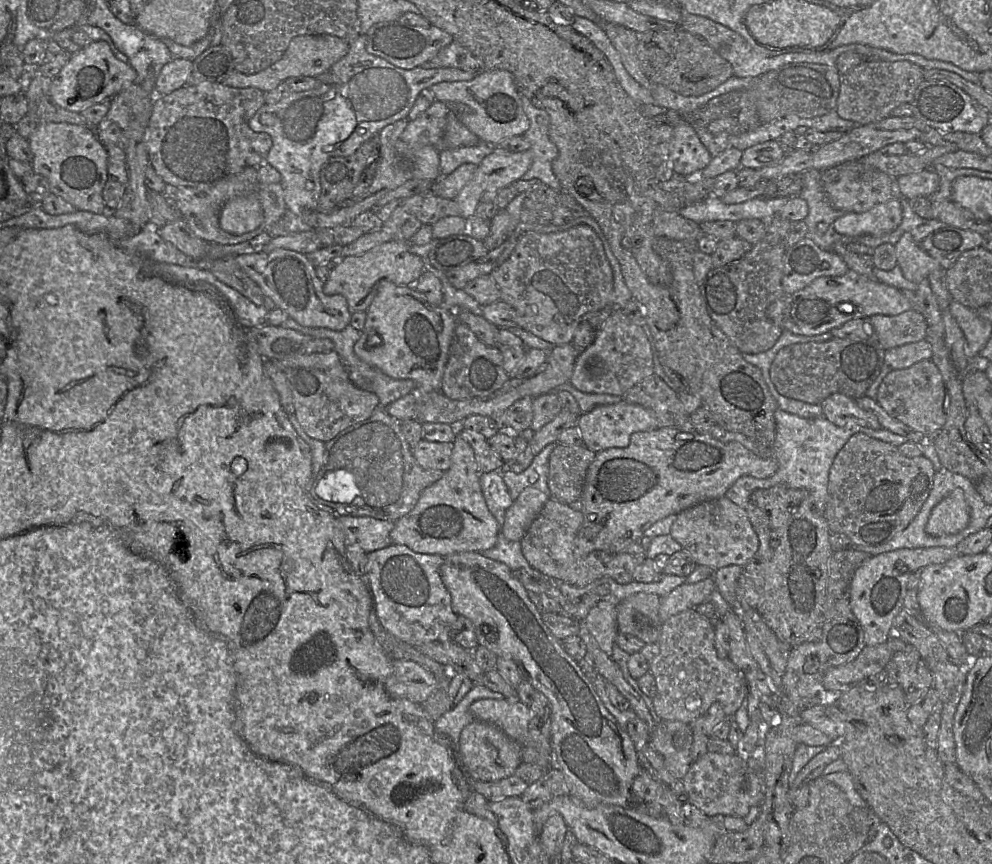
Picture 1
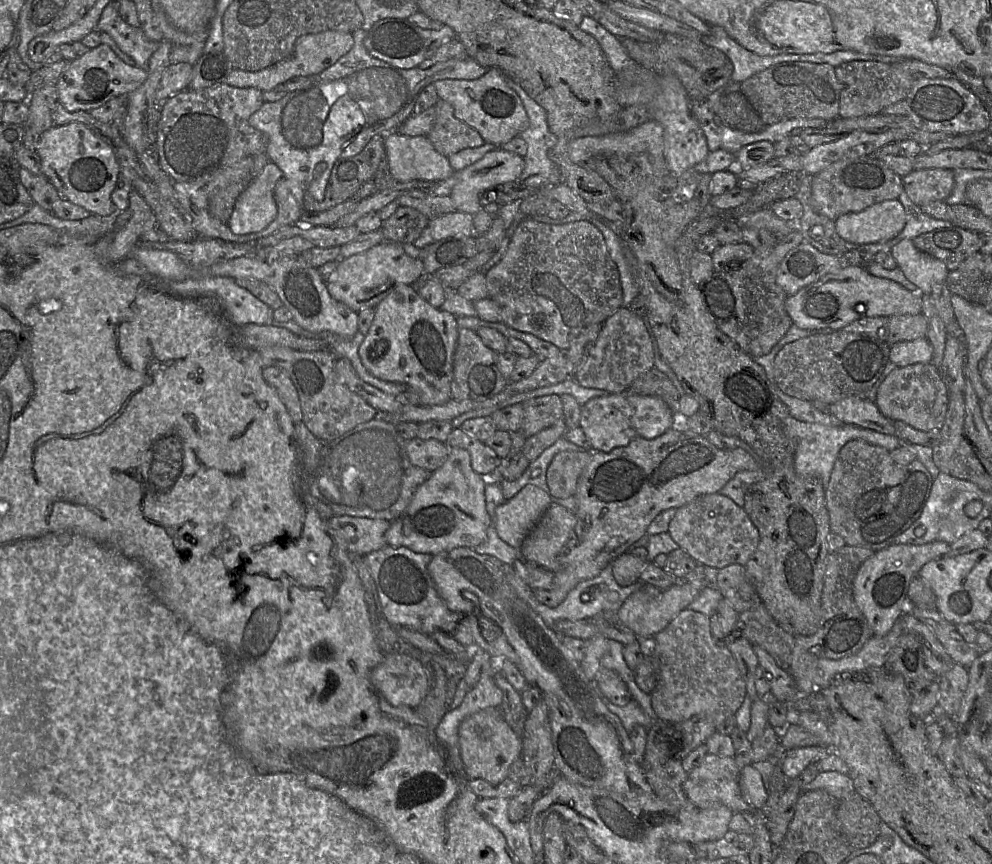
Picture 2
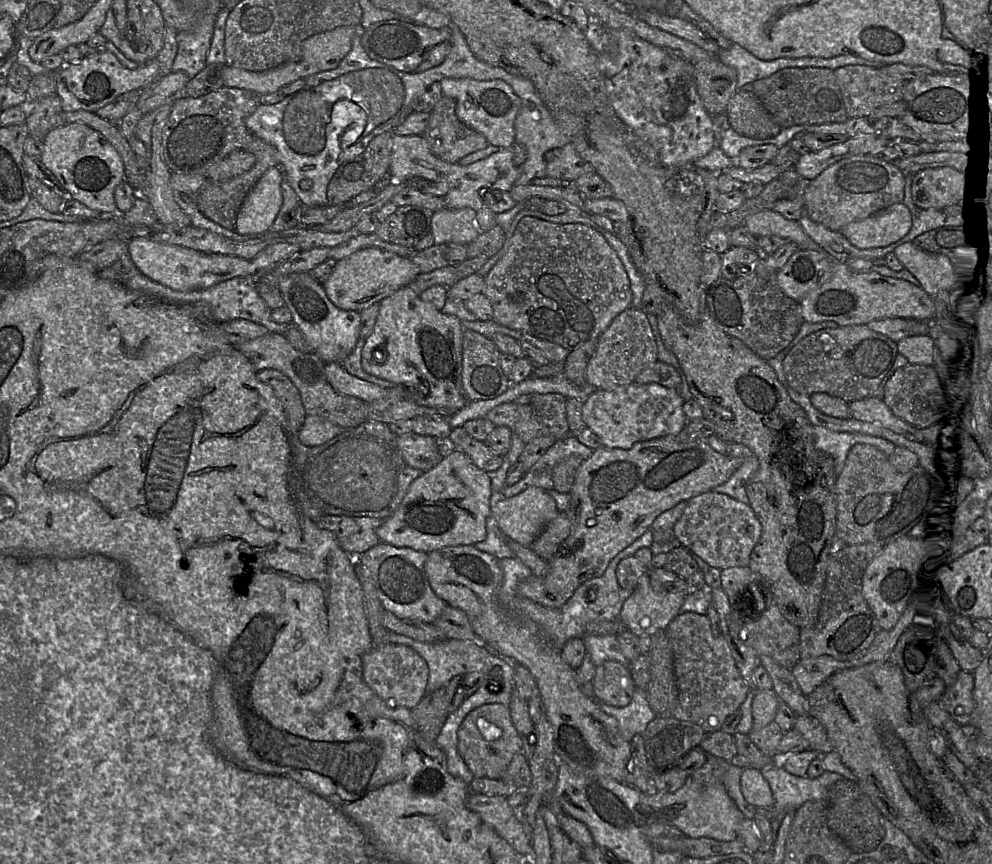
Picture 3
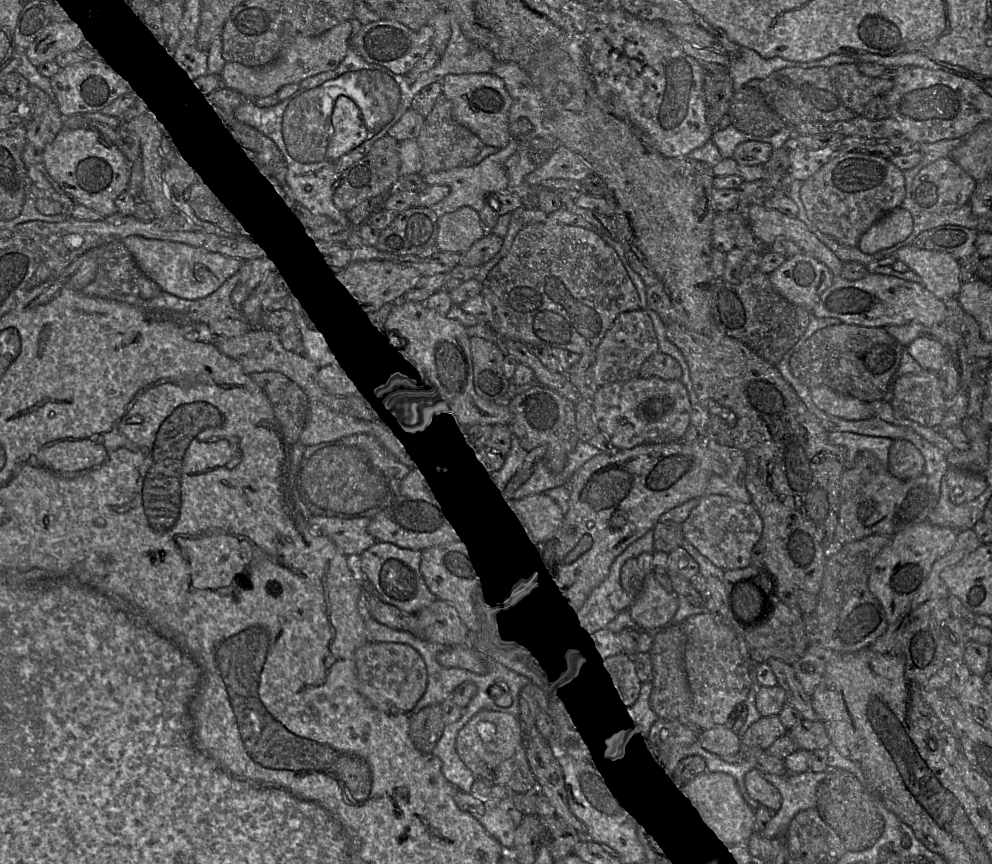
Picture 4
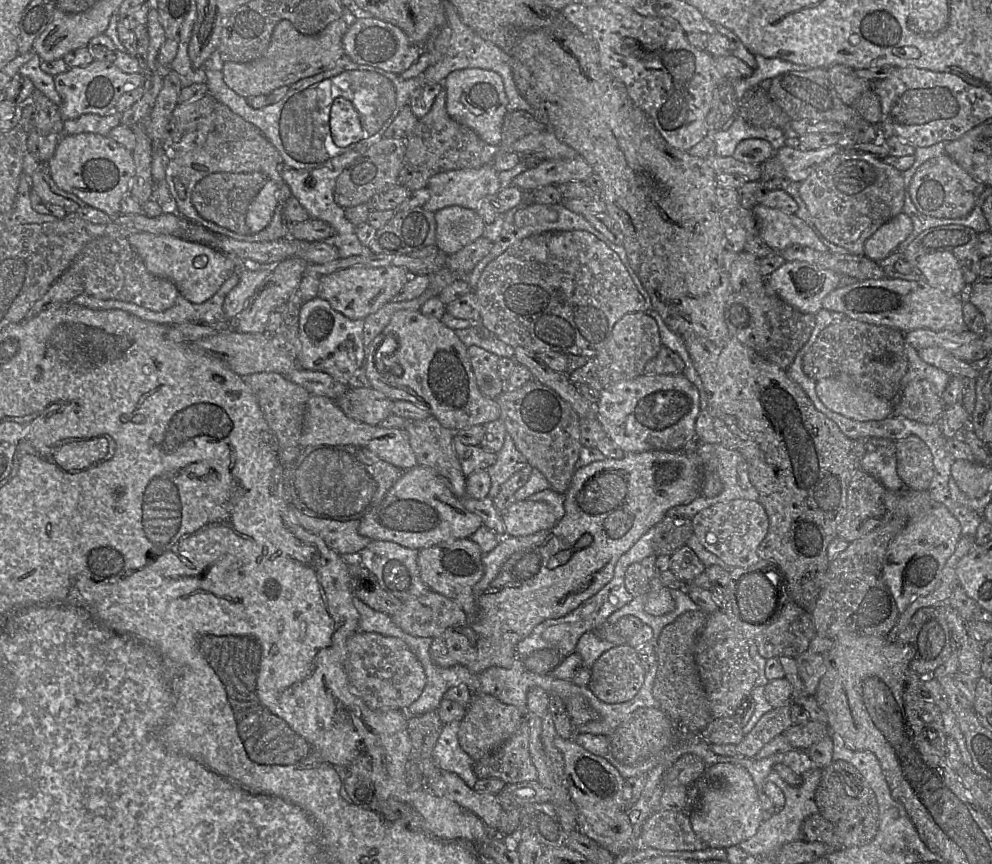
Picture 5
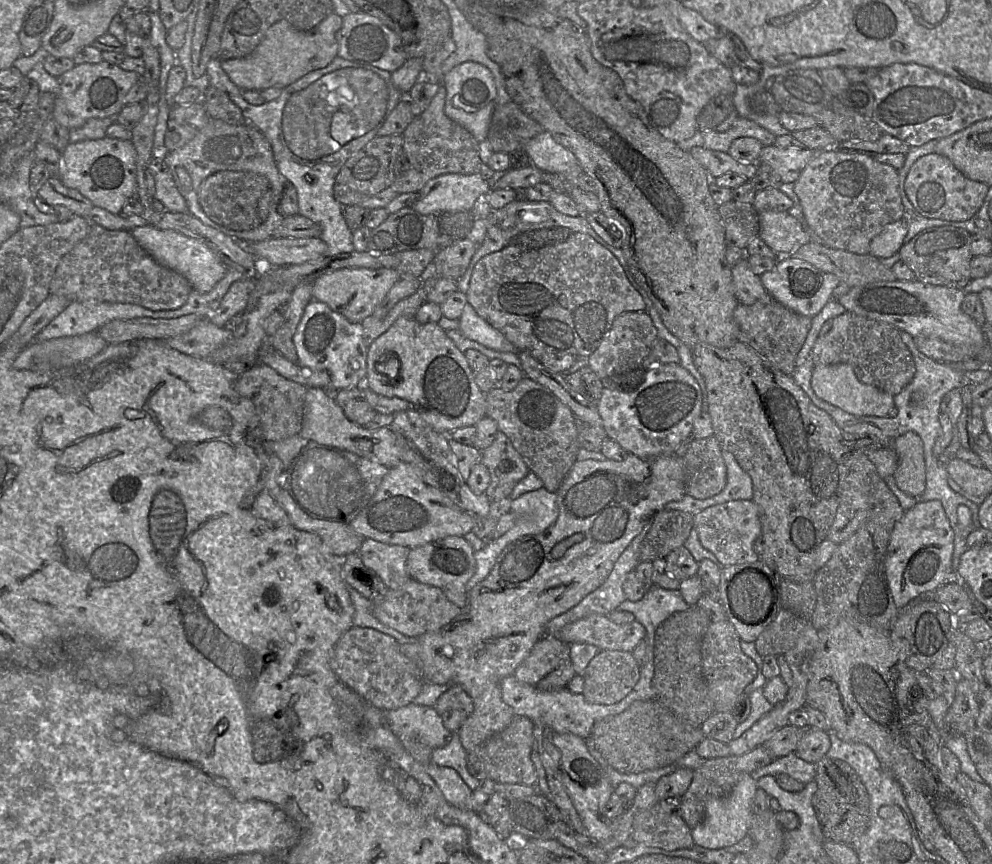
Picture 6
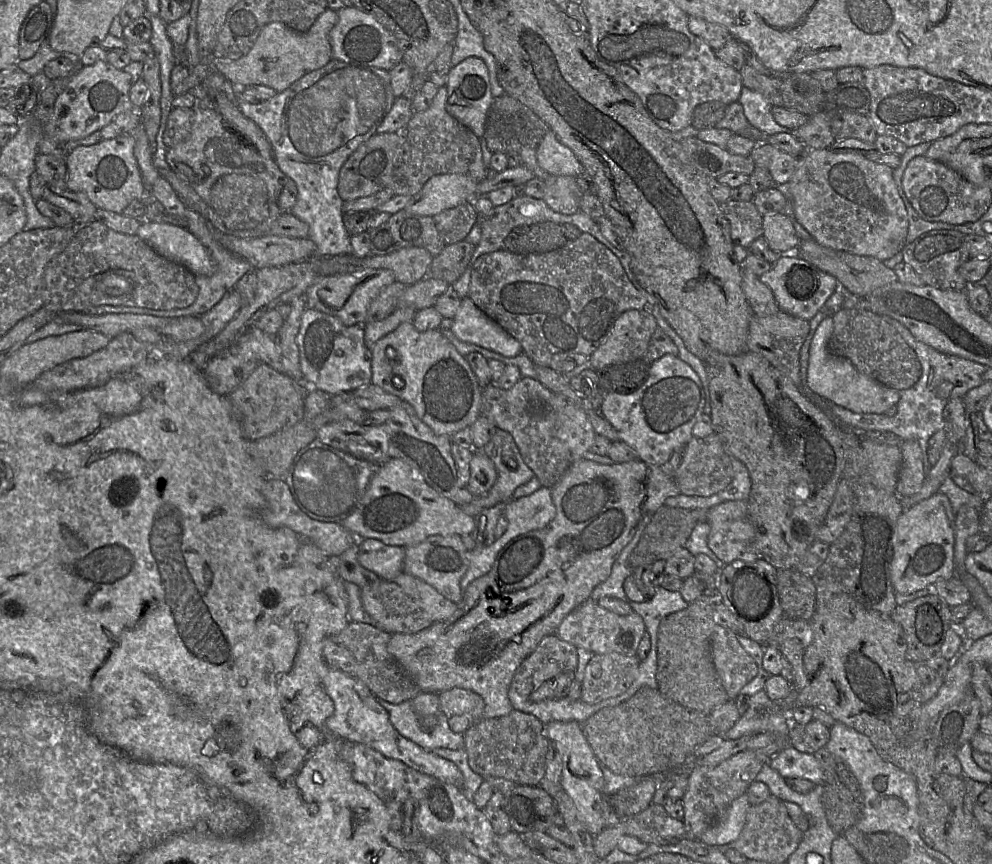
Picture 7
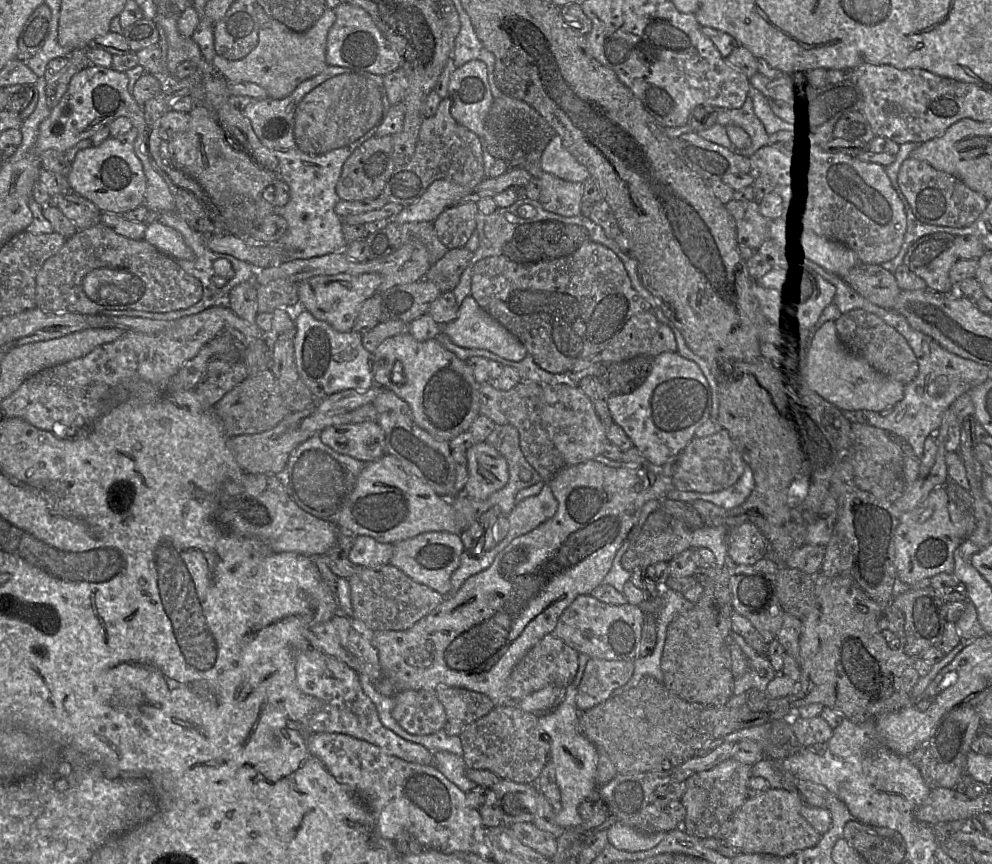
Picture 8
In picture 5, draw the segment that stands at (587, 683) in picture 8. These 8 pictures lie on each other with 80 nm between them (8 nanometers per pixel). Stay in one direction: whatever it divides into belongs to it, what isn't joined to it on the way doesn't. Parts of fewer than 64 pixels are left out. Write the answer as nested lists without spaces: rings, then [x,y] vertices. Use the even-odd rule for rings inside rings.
[[[628,645],[614,646],[604,652],[590,668],[591,677],[587,687],[602,702],[616,704],[632,699],[640,689],[645,670],[642,668],[636,649]]]

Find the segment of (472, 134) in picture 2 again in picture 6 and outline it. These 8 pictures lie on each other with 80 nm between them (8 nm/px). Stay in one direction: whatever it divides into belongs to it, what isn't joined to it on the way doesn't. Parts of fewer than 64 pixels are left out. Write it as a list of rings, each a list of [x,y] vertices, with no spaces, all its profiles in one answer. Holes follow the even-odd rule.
[[[441,85],[428,108],[414,116],[402,134],[403,152],[409,160],[409,169],[397,176],[391,185],[398,194],[419,193],[429,180],[448,173],[477,174],[494,181],[495,172],[480,158],[480,143],[468,130],[446,115],[446,96],[446,88]]]

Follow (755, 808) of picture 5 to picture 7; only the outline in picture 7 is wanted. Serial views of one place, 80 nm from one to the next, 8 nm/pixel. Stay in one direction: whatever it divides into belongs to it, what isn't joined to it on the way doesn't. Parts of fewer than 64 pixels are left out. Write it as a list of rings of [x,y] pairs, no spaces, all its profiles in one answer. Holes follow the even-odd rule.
[[[747,794],[735,799],[725,813],[716,820],[699,838],[709,846],[718,847],[735,841],[745,824],[746,814],[750,807]]]

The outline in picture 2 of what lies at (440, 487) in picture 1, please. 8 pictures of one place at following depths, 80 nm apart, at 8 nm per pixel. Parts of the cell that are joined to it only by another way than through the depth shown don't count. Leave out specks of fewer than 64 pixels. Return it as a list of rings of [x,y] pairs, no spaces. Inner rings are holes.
[[[452,447],[444,464],[421,484],[415,491],[412,501],[405,511],[391,522],[385,532],[387,545],[391,547],[407,547],[415,553],[432,556],[458,547],[474,549],[487,540],[487,530],[492,523],[486,509],[485,486],[487,477],[476,473],[471,466],[470,453],[463,448]]]

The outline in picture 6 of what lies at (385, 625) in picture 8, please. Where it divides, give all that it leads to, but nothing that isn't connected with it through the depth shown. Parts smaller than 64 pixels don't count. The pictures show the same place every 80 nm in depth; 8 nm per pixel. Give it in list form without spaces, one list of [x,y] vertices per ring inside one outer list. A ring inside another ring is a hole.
[[[410,578],[398,589],[389,589],[385,597],[373,603],[374,616],[383,624],[409,637],[433,632],[458,616],[461,608],[452,603],[438,587]]]

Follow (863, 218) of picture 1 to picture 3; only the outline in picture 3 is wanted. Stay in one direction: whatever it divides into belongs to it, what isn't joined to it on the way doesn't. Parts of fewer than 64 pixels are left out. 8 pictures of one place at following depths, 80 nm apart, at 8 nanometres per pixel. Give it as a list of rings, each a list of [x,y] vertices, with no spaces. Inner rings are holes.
[[[893,204],[841,229],[842,235],[859,249],[886,247],[899,241],[911,229],[912,216],[903,204]]]

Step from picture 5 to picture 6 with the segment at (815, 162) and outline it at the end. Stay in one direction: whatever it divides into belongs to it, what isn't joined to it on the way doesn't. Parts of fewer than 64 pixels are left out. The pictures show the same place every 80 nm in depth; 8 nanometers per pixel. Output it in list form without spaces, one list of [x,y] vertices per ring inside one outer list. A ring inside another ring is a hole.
[[[764,146],[759,163],[770,165],[780,176],[782,184],[795,183],[806,165],[820,151],[822,150]]]

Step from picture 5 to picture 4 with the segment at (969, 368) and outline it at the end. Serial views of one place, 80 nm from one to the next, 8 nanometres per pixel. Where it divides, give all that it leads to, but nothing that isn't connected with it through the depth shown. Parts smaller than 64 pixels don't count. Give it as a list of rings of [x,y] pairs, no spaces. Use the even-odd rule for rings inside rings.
[[[917,338],[905,349],[927,371],[938,373],[949,360],[949,350],[930,338]]]

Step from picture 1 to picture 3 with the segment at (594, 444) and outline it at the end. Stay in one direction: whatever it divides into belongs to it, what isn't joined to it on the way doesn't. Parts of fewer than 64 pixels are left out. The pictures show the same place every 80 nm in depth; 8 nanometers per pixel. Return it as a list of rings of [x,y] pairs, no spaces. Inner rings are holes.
[[[632,382],[593,392],[583,403],[582,418],[586,428],[597,435],[602,447],[629,449],[637,442],[681,433],[688,421],[683,411],[684,402],[676,388]]]

